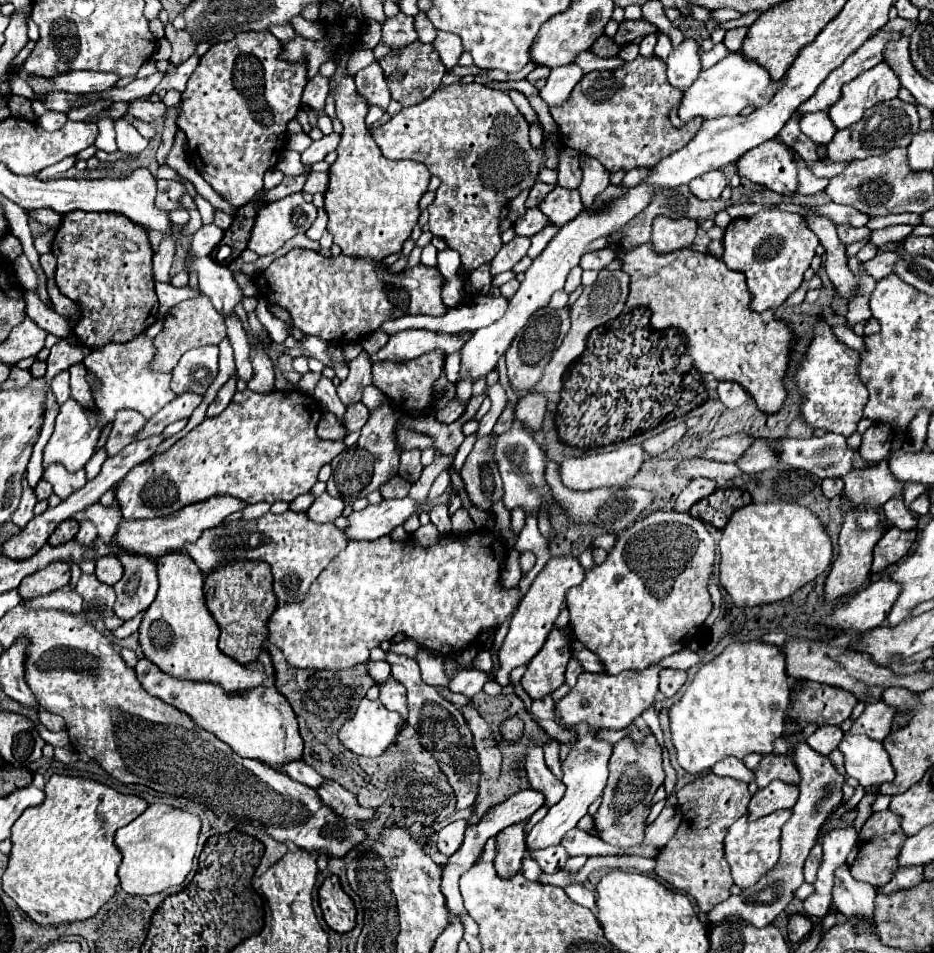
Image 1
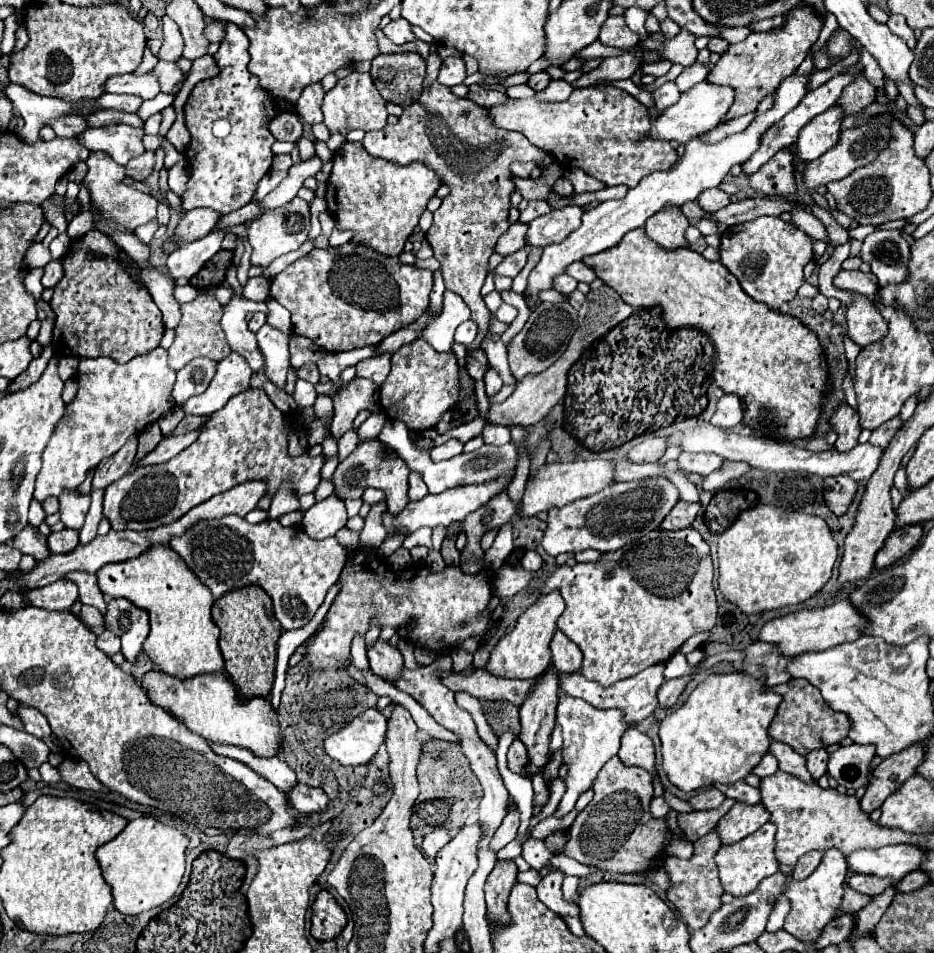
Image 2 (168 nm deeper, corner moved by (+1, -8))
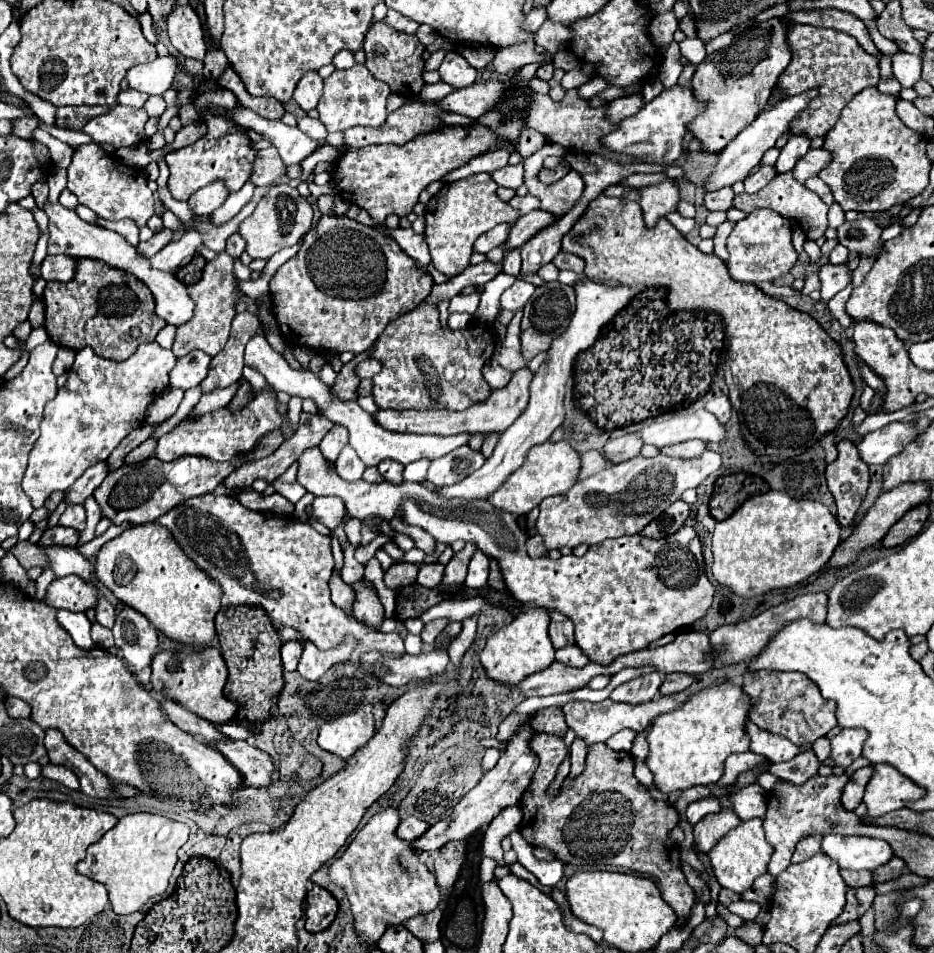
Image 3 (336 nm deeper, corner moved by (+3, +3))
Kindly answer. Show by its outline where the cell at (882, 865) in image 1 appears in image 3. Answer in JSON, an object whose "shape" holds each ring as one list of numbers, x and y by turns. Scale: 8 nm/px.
{"shape":[[842,870,840,872,844,882,850,886,850,888,860,888,860,886,872,886,872,872,870,870]]}

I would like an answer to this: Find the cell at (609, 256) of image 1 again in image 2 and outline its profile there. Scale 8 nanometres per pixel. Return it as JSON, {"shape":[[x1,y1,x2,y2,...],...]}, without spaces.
{"shape":[[576,261,576,263,568,265,566,273,568,273,570,277,574,277,576,281,584,281,584,283,592,283,592,281,596,279,596,275,592,273,592,269,588,269,582,261]]}

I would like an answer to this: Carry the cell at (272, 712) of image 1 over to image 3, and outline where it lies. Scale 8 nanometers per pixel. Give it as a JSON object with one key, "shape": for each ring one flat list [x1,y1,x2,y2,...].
{"shape":[[204,648,194,652,180,652,180,650,164,650,158,652,152,660,152,678,150,688,154,692,162,692,166,698,178,702,182,708,206,718,208,722,222,726,236,718,238,704,224,698,224,684,226,684,226,666,220,650]]}

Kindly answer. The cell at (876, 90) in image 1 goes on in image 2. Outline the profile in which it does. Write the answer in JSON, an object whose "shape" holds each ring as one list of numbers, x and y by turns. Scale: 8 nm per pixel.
{"shape":[[834,105,832,109,820,113,816,119,804,125,794,143,794,163,810,163,832,149,832,145,836,145,836,141,840,139,840,123,842,113,840,107]]}

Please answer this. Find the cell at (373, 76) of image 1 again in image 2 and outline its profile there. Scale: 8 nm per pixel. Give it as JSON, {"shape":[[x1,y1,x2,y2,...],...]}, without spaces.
{"shape":[[352,71,348,77,340,79,336,87,326,93,322,101,322,113,324,113,324,125,328,127,328,131,340,133,340,135,348,135,348,131,352,129,362,129,362,131,384,129,386,117,388,117,386,101,374,87,370,73,358,73,358,71]]}

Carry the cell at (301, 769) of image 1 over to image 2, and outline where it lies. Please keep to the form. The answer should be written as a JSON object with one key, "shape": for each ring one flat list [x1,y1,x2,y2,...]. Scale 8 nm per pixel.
{"shape":[[208,741,208,745,216,755,230,757,230,759,236,759,236,761,248,765,252,771,256,771,260,777,268,779,282,791,296,785,296,775,292,773,292,769,288,769,288,765,284,765,284,761,280,761,280,757,258,757,248,749,242,749,236,745,226,745,226,743]]}

